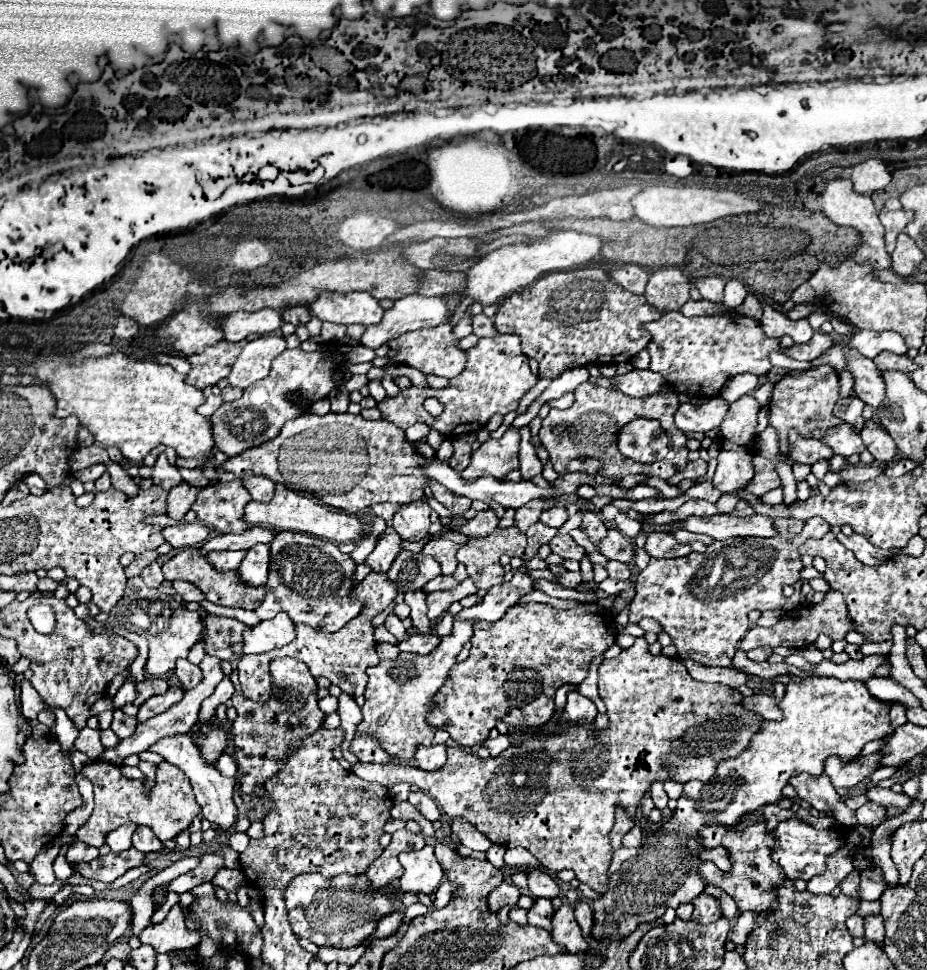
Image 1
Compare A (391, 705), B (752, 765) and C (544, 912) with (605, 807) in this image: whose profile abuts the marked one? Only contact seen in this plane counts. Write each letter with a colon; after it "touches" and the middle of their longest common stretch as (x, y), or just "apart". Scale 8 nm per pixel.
A: touches (401, 761)
B: touches (726, 758)
C: apart

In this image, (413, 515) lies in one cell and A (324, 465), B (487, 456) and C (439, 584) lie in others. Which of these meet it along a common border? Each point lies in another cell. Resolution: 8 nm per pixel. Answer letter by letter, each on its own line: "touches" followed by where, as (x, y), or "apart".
A: touches (411, 502)
B: apart
C: apart

